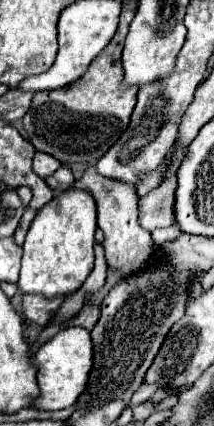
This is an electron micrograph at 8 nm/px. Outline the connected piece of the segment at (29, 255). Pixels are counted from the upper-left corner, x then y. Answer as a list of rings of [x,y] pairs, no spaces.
[[[72,191],[56,195],[34,217],[26,241],[22,245],[22,269],[18,289],[38,293],[48,299],[66,297],[78,291],[94,267],[94,231],[96,205],[88,191]]]

